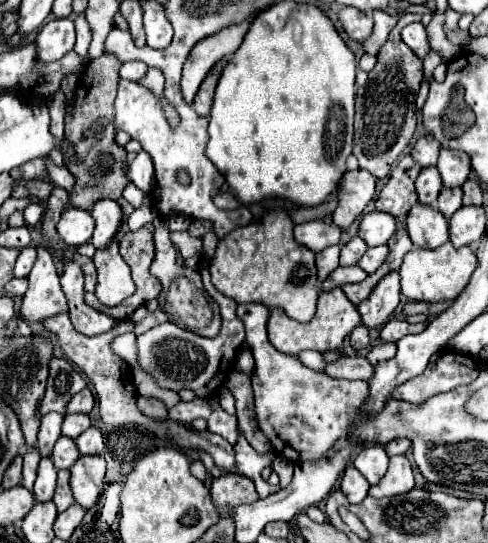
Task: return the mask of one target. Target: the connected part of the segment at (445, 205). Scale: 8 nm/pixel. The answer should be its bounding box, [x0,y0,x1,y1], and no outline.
[438,188,462,218]

